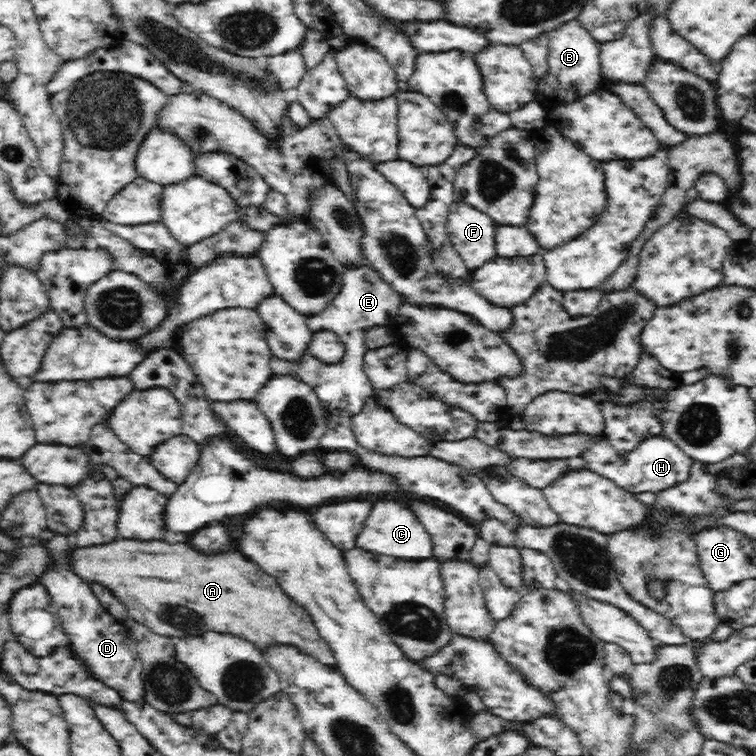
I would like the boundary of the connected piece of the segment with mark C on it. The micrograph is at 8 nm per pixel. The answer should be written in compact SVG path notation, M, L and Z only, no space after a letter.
M378 504L374 514L366 520L355 547L364 548L368 552L380 552L394 558L410 558L416 561L435 557L432 535L426 531L424 523L414 516L412 510L400 504Z

